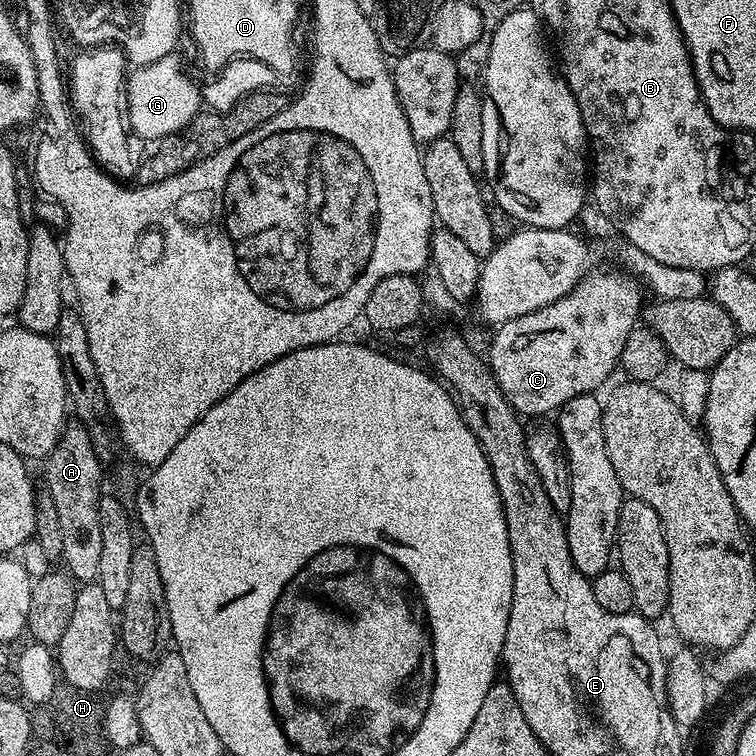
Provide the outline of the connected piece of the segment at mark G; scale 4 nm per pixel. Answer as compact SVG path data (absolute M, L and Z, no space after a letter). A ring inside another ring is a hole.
M179 55L158 58L158 62L150 62L133 67L126 76L126 123L133 133L136 132L144 140L159 142L170 134L183 132L185 126L199 116L201 85L188 77Z

